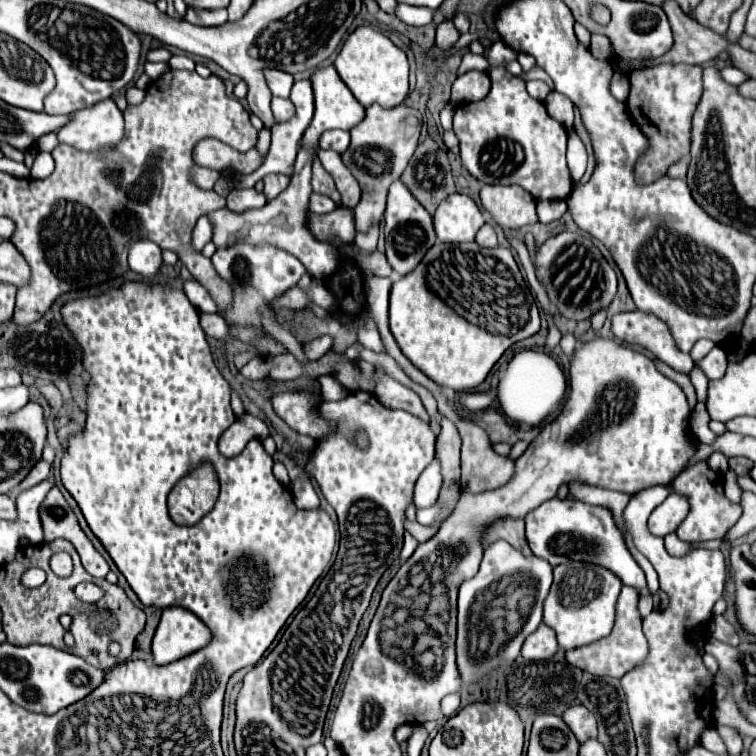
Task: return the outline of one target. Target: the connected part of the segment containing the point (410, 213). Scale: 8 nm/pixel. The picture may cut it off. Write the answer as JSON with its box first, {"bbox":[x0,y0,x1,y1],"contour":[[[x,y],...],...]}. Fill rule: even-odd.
{"bbox":[385,179,435,277],"contour":[[[401,179],[393,181],[387,193],[387,209],[385,209],[385,245],[387,245],[387,259],[389,265],[393,267],[395,275],[403,277],[407,273],[411,273],[421,257],[429,251],[429,247],[435,243],[435,229],[433,229],[433,217],[429,215],[429,211],[413,197],[413,193],[409,193],[409,189],[405,187],[405,183]]]}

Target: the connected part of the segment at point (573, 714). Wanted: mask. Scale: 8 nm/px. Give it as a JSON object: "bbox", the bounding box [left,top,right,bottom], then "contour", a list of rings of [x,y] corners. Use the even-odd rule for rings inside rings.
{"bbox":[563,705,597,743],"contour":[[[573,705],[563,713],[563,721],[571,727],[579,743],[597,737],[597,721],[595,715],[585,705]]]}

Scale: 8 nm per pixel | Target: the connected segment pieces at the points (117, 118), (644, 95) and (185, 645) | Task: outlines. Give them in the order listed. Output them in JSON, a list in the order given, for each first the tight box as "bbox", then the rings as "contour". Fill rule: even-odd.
[{"bbox":[57,101,125,151],"contour":[[[99,101],[93,107],[73,113],[73,121],[65,129],[57,131],[61,143],[67,143],[79,151],[101,151],[115,147],[125,137],[123,113],[115,101]]]},{"bbox":[627,65,701,183],"contour":[[[657,65],[651,69],[639,69],[629,73],[631,93],[627,99],[627,109],[637,121],[637,109],[641,111],[643,119],[643,133],[651,141],[649,153],[641,157],[637,163],[637,181],[649,183],[657,177],[665,175],[669,165],[689,153],[689,125],[693,109],[701,97],[701,67],[697,65]]]},{"bbox":[153,607,211,663],"contour":[[[165,607],[153,637],[153,661],[173,663],[205,647],[211,639],[207,625],[183,607]]]}]

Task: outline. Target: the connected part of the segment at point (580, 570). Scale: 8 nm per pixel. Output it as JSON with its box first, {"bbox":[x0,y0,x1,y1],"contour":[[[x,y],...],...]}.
{"bbox":[543,561,623,651],"contour":[[[585,561],[561,563],[553,569],[553,575],[551,591],[543,603],[543,623],[557,633],[559,645],[567,651],[607,637],[615,623],[617,597],[623,587],[621,579],[605,567]]]}

